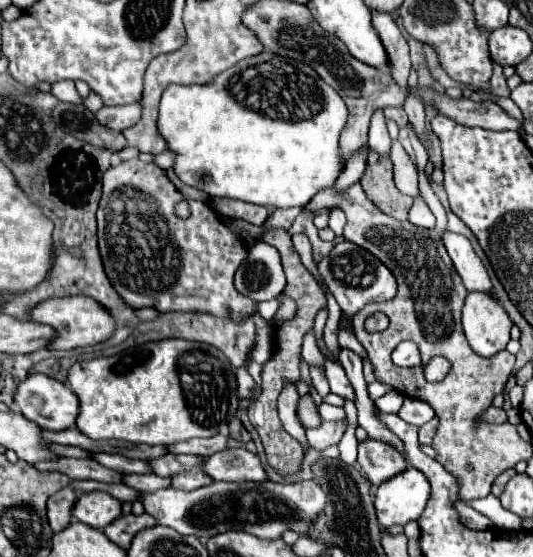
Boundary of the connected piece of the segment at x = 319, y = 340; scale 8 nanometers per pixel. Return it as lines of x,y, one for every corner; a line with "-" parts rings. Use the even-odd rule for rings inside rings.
324,308
324,310
320,310
318,312
318,316
316,316
316,322
314,322
314,334
316,334
316,344
318,344
318,348
320,348
320,352
330,360
330,362
334,362
336,360
336,356
326,348
326,344
324,344
324,338
322,338
322,330
324,330
324,324
326,324
326,318
328,318
328,310

